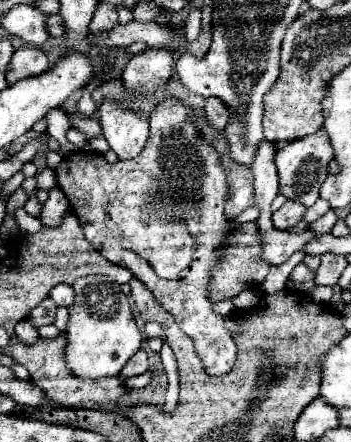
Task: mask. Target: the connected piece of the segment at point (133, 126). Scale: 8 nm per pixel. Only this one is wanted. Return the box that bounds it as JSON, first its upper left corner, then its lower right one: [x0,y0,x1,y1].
[99,100,149,160]

